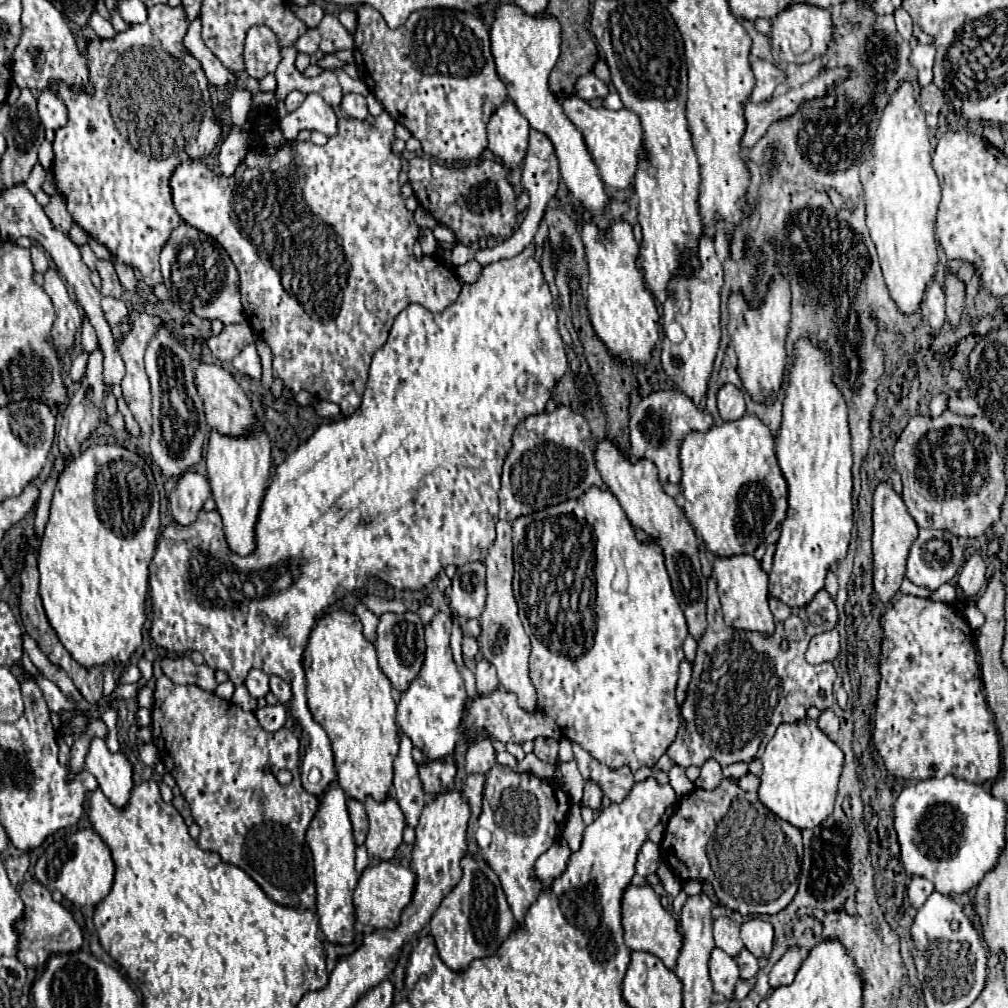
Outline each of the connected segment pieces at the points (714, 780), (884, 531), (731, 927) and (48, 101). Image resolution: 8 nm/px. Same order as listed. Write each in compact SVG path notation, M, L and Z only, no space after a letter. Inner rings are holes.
M709 759L703 767L701 767L701 775L697 777L695 785L701 789L715 789L723 779L723 769L715 759Z
M885 481L879 483L873 493L872 520L872 554L873 567L875 567L873 583L875 583L875 591L879 593L881 601L889 603L893 595L899 591L899 585L905 577L905 561L909 555L909 547L917 539L917 523L909 515L901 495L895 493L891 483L885 483Z
M717 917L713 921L713 937L715 937L715 945L731 957L735 957L743 949L739 937L739 925L729 917Z
M41 91L37 97L37 113L45 129L59 129L67 123L67 107L51 91Z

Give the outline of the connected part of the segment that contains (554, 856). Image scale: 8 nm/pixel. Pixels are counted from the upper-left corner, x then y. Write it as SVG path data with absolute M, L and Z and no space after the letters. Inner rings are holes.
M563 837L557 839L557 843L553 843L535 861L535 867L533 867L535 879L539 879L539 881L553 881L555 877L559 877L565 871L565 867L567 867L569 855L571 855L571 849L567 845L567 841Z

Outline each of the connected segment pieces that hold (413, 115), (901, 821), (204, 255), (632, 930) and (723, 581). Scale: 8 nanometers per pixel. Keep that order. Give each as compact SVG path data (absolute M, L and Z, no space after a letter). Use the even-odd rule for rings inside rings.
M359 5L357 7L357 15L359 15L359 25L357 25L357 31L355 31L355 49L353 49L353 55L355 55L355 65L361 73L361 79L365 81L365 85L371 89L371 93L381 101L381 105L385 107L385 111L401 125L405 125L413 137L417 137L423 145L423 151L439 161L445 161L445 163L455 163L455 161L471 161L471 159L477 159L483 149L487 147L487 121L491 117L491 113L507 99L507 89L503 85L503 81L497 77L497 71L495 71L495 63L493 63L493 55L491 55L491 49L489 49L489 31L487 27L481 23L481 19L471 13L471 11L459 11L459 9L443 9L443 7L437 7L437 9L419 9L419 11L413 11L407 19L405 25L397 27L397 29L389 29L383 15L369 7L369 5Z
M953 775L943 779L925 779L917 785L905 787L895 801L895 829L899 835L901 857L909 875L929 879L943 895L959 895L977 885L987 871L991 871L1005 845L1005 813L1003 801L995 799L981 785L961 781Z
M183 223L177 227L161 251L163 283L171 291L171 301L183 311L193 311L201 319L219 319L221 323L243 323L245 313L239 295L239 273L227 251L209 235Z
M629 883L623 891L623 901L621 901L621 921L623 921L623 931L625 931L625 945L633 951L647 951L659 957L665 967L673 969L677 955L681 951L681 933L677 929L677 921L673 915L663 909L659 903L657 893L653 891L651 885L635 885Z
M731 555L731 557L717 557L713 561L713 577L717 579L717 589L721 597L721 607L725 615L725 623L735 629L749 629L761 631L771 635L773 615L767 605L767 573L763 571L761 563L753 555Z

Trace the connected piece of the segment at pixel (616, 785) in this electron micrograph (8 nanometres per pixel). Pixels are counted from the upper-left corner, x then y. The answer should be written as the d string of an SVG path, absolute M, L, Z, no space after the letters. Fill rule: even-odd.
M573 743L573 749L575 749L575 761L579 765L581 775L585 779L595 781L613 803L621 803L625 799L625 795L629 795L631 787L635 785L635 779L633 779L633 773L629 767L619 767L613 771L613 769L605 767L603 763L597 763L597 759L593 759L577 743Z

